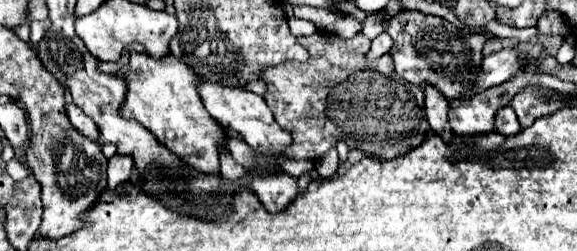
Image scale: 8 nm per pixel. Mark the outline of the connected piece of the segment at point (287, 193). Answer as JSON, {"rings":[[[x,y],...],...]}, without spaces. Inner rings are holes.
{"rings":[[[263,172],[251,180],[251,190],[259,196],[261,204],[269,212],[283,210],[297,196],[297,178],[285,172]]]}

